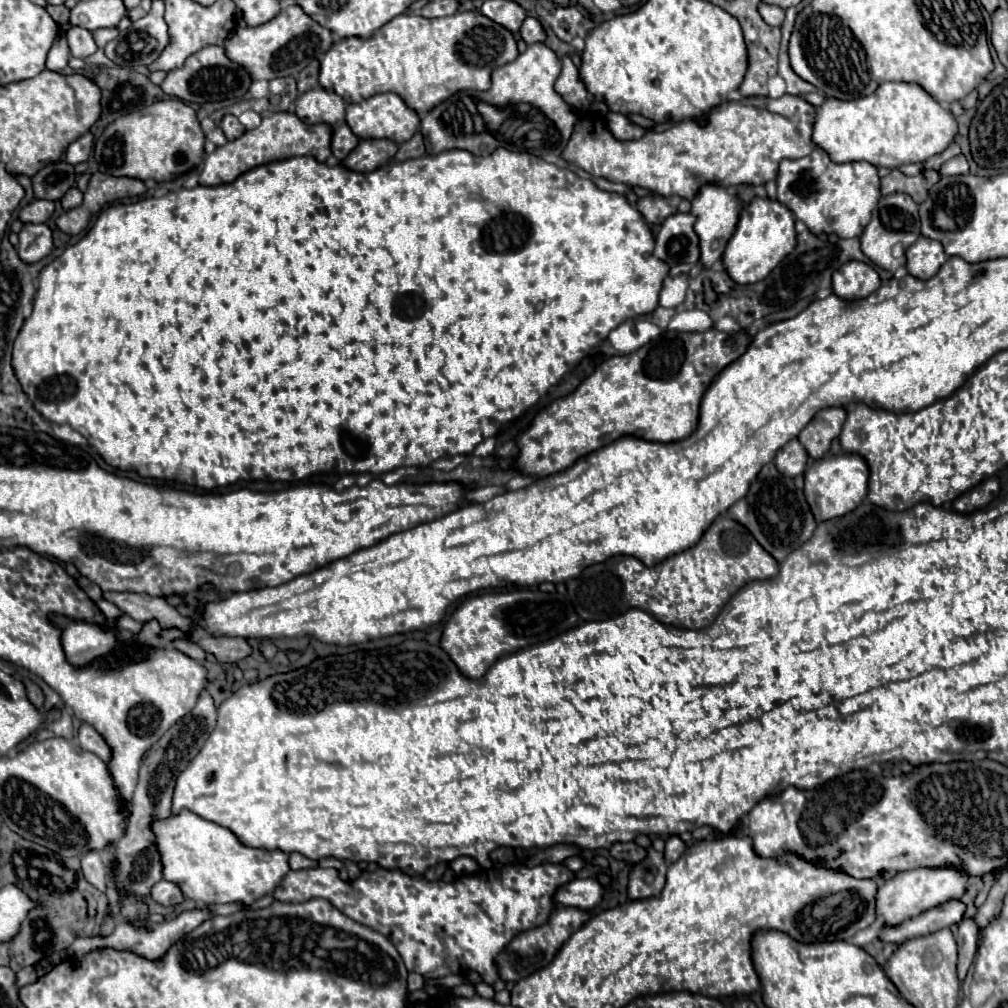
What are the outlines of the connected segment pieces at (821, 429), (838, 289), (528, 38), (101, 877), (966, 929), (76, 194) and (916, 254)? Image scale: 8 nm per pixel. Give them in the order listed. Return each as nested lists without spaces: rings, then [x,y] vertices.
[[[824,408],[800,432],[798,440],[812,458],[822,458],[830,450],[832,440],[840,436],[844,420],[846,420],[844,408]]]
[[[852,260],[840,270],[836,270],[832,278],[834,294],[838,294],[840,298],[866,298],[866,294],[878,290],[878,286],[878,272],[870,264],[858,260]]]
[[[526,18],[522,28],[520,28],[520,36],[526,44],[534,44],[534,42],[544,42],[546,40],[546,32],[542,28],[542,24],[536,18]]]
[[[96,850],[86,852],[86,854],[82,856],[82,870],[84,870],[86,880],[88,880],[90,884],[94,884],[94,886],[96,886],[98,890],[102,890],[102,892],[108,890],[108,888],[106,888],[106,866],[104,866],[104,862],[102,862],[100,852],[96,852]]]
[[[962,918],[962,922],[958,924],[958,978],[964,980],[968,966],[974,960],[976,948],[978,948],[978,924],[974,918]]]
[[[70,188],[70,190],[64,194],[64,198],[62,198],[60,202],[62,202],[62,208],[64,208],[64,210],[76,208],[76,206],[82,204],[82,192],[80,192],[78,188]]]
[[[920,236],[908,250],[906,250],[906,258],[908,258],[908,272],[914,278],[926,280],[932,278],[940,266],[948,260],[942,244],[938,240],[930,240],[926,236]]]

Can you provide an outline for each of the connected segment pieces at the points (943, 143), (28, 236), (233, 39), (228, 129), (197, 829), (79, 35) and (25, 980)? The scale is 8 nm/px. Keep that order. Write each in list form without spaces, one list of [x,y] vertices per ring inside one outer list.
[[[884,82],[870,96],[858,100],[826,98],[816,108],[812,142],[822,148],[832,162],[866,160],[874,166],[900,168],[904,164],[924,162],[940,154],[956,136],[954,116],[942,108],[918,84]]]
[[[24,224],[18,238],[18,256],[26,264],[46,258],[52,250],[52,230],[46,224]]]
[[[290,4],[266,24],[254,28],[234,28],[224,42],[224,52],[232,62],[248,70],[252,80],[274,80],[284,76],[296,78],[314,58],[320,60],[330,46],[330,30],[318,26],[318,22],[306,16],[300,6]]]
[[[226,114],[226,116],[222,118],[220,128],[224,130],[224,134],[226,134],[226,138],[228,138],[228,140],[240,138],[240,136],[244,134],[244,130],[246,130],[246,128],[238,122],[238,118],[236,118],[236,116],[232,116],[232,114]]]
[[[190,810],[154,822],[152,830],[162,854],[164,878],[178,884],[186,898],[202,904],[252,904],[254,900],[272,894],[290,870],[286,852],[248,848],[240,844],[228,828],[208,822]]]
[[[72,26],[66,32],[66,40],[68,40],[70,54],[76,56],[76,58],[88,58],[90,54],[94,54],[98,50],[92,34],[86,28],[80,28],[80,26]]]
[[[26,967],[16,973],[16,983],[19,987],[34,983],[38,977],[34,967]]]

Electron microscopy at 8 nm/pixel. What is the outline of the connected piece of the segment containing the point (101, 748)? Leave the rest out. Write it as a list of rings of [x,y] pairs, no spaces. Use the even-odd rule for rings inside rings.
[[[82,724],[80,726],[80,730],[78,730],[78,744],[84,750],[88,750],[88,752],[96,754],[98,758],[102,758],[104,762],[110,760],[110,748],[106,746],[106,742],[102,742],[102,736],[90,724]]]

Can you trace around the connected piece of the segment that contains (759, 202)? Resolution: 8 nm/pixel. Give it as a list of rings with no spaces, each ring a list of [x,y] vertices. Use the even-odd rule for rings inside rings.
[[[754,198],[742,212],[734,236],[724,250],[724,264],[730,278],[738,284],[752,284],[764,280],[792,250],[796,248],[794,214],[778,200]]]

